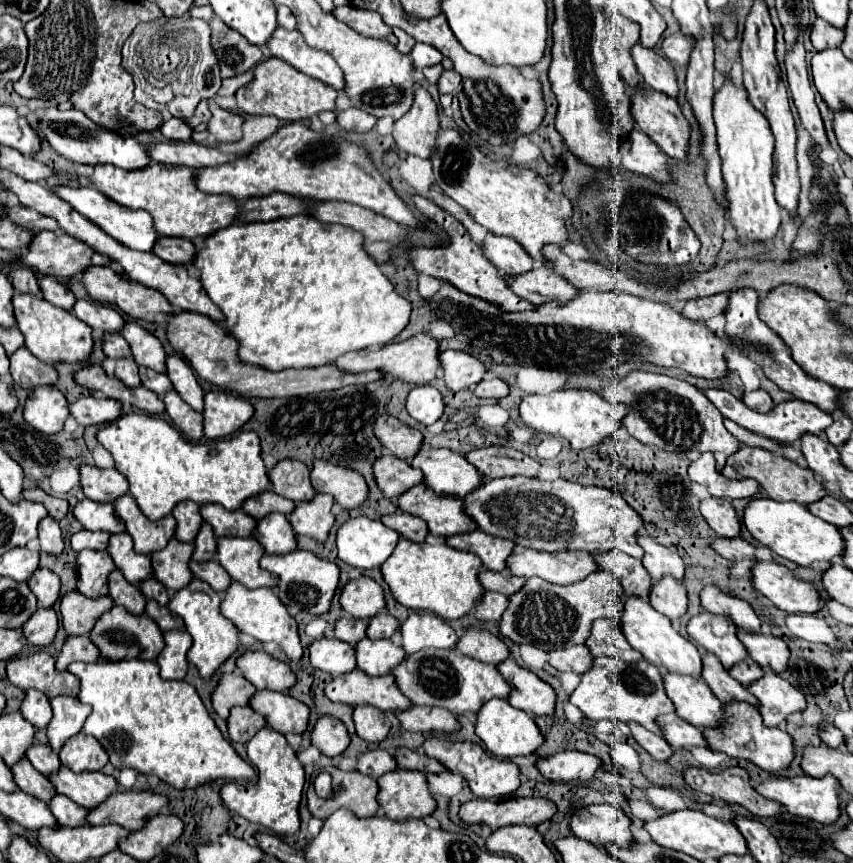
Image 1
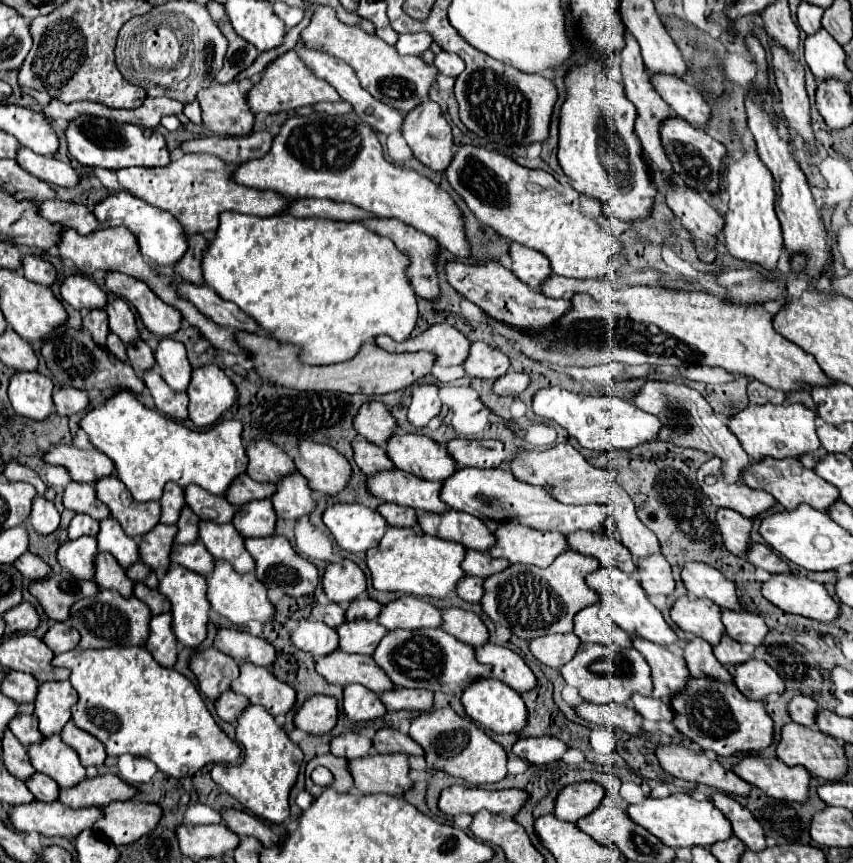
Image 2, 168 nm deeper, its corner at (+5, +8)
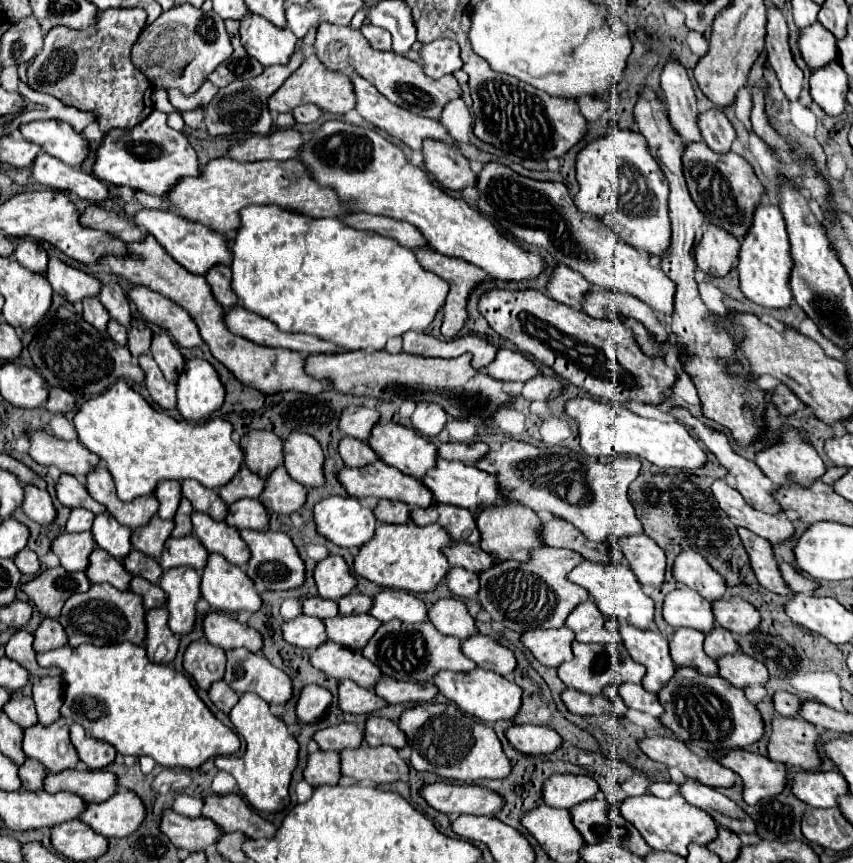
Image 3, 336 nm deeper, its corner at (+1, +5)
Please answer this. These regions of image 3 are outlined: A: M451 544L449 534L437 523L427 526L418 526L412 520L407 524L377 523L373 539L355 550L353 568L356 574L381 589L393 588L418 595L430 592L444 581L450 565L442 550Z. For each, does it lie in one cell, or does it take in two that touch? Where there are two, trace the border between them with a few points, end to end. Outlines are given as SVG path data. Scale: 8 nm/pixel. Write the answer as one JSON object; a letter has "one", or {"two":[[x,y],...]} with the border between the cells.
{"A":"one"}

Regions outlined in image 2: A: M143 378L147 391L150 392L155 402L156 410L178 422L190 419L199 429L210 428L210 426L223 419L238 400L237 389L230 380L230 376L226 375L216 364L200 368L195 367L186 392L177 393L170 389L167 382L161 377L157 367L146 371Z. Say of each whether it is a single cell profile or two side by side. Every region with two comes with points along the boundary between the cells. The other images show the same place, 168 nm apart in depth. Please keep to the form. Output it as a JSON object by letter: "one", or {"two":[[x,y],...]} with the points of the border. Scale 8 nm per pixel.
{"A":{"two":[[186,391],[187,405],[189,418]]}}

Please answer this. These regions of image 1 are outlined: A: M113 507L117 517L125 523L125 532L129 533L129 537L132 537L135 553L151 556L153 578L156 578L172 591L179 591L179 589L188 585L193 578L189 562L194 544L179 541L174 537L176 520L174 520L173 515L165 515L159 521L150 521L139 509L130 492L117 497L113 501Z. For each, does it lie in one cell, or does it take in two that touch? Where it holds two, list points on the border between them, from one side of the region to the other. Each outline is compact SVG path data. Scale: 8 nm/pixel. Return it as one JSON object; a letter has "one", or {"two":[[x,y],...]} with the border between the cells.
{"A":{"two":[[173,536],[162,548],[155,550],[151,555]]}}

